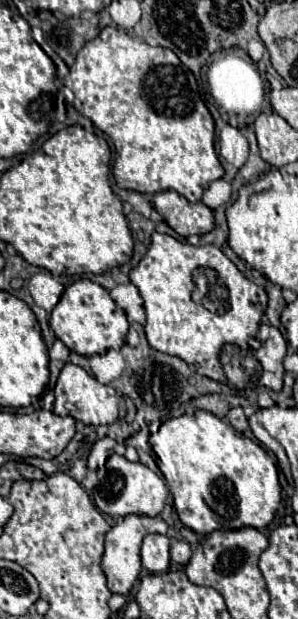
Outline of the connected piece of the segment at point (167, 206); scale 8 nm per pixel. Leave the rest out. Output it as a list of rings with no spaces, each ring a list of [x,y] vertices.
[[[177,191],[157,193],[153,197],[153,207],[181,237],[205,235],[215,227],[215,217],[209,207],[205,207],[201,201],[189,203]]]

